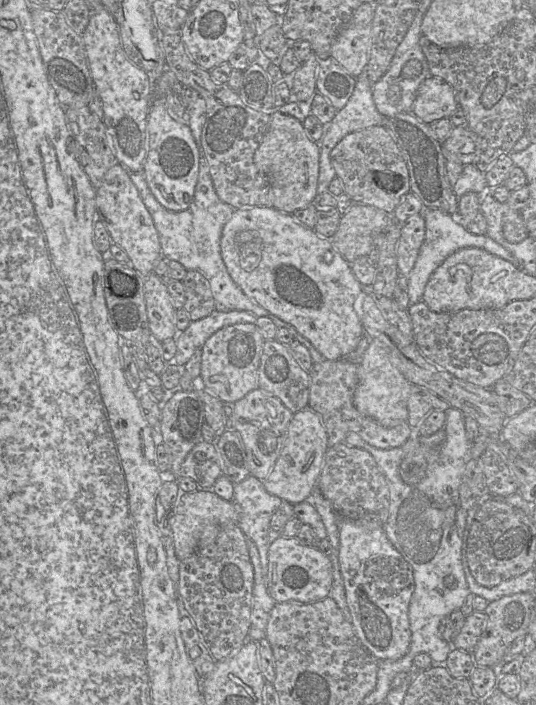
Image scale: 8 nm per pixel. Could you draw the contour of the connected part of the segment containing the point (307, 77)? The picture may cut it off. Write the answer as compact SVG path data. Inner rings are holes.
M312 52L291 77L286 77L289 78L289 88L292 90L292 98L298 103L309 103L316 93L318 66L319 59Z

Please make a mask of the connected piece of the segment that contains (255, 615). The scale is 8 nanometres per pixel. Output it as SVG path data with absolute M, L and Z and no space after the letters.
M246 538L250 561L254 572L252 606L248 640L259 642L266 638L266 627L270 613L276 604L267 591L262 575L259 552L255 544Z

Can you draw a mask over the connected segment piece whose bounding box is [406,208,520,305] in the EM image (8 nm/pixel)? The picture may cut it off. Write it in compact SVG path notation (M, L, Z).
M425 208L422 214L425 220L425 238L421 245L413 269L411 270L410 274L406 276L408 278L407 292L410 305L414 305L422 300L425 287L433 272L449 255L459 249L467 247L480 248L512 263L517 267L520 267L517 260L507 249L487 235L474 235L473 233L469 232L460 223L455 222L452 216L447 212L440 209Z

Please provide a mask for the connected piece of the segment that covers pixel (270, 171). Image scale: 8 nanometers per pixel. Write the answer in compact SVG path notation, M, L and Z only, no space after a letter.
M276 109L271 112L269 127L253 157L257 169L269 181L271 207L292 214L316 202L319 155L319 144L310 139L299 120Z

